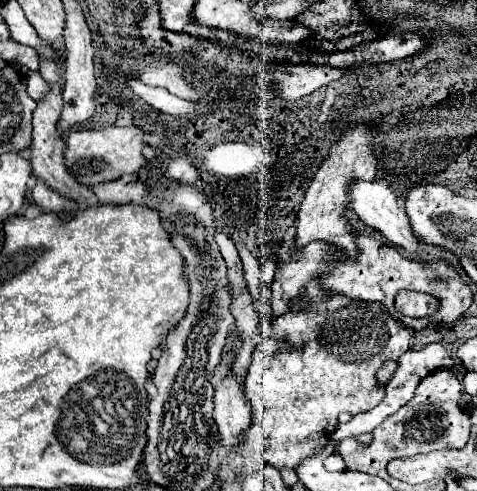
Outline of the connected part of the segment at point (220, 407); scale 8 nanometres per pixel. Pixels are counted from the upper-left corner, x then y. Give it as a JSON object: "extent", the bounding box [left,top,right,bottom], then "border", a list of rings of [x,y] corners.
{"extent":[214,373,250,451],"border":[[[228,373],[214,391],[214,421],[222,437],[222,451],[236,445],[236,439],[250,425],[250,403],[242,389],[242,379]]]}

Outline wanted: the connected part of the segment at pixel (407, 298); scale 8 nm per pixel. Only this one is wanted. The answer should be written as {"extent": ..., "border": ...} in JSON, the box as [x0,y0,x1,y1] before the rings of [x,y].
{"extent":[396,291,438,317],"border":[[[400,291],[396,297],[396,309],[410,317],[424,317],[438,309],[438,299],[424,295],[424,293]]]}

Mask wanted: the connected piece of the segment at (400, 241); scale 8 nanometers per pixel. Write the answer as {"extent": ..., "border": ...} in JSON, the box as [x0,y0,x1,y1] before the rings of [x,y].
{"extent":[348,181,428,263],"border":[[[356,181],[348,187],[348,197],[350,197],[350,205],[352,209],[356,211],[356,215],[368,225],[372,227],[374,231],[378,231],[382,237],[386,237],[390,243],[402,247],[406,253],[410,253],[416,261],[422,261],[422,263],[428,263],[422,255],[420,255],[420,241],[416,239],[414,231],[412,231],[412,225],[410,225],[410,219],[404,211],[404,207],[398,203],[396,195],[388,189],[388,185],[384,183],[378,183],[378,181]]]}

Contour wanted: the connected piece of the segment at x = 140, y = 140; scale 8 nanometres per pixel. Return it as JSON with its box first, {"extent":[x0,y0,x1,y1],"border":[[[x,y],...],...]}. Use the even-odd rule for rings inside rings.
{"extent":[66,127,144,185],"border":[[[106,127],[102,131],[72,131],[66,137],[66,169],[82,185],[114,181],[122,173],[136,173],[144,165],[144,129],[140,127]]]}

